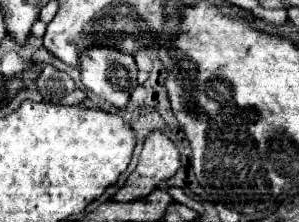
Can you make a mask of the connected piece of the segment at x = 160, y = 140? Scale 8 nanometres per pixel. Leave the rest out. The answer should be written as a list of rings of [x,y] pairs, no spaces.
[[[154,130],[144,140],[144,148],[136,170],[128,176],[126,184],[118,188],[114,200],[130,202],[144,198],[164,180],[174,176],[178,168],[180,168],[180,154],[176,144],[164,132]]]

